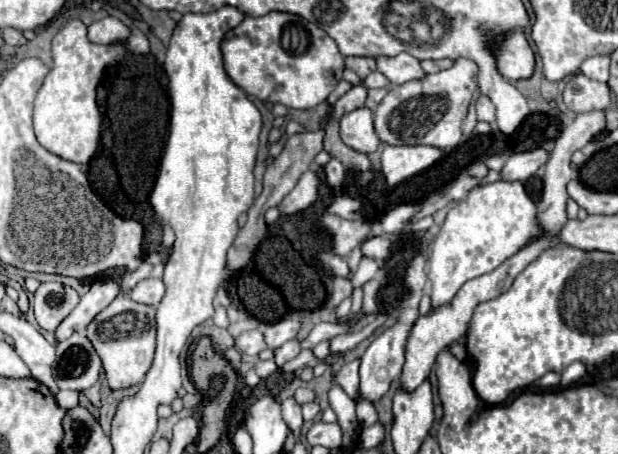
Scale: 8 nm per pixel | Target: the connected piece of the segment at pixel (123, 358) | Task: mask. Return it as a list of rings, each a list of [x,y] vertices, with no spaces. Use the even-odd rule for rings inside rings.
[[[121,294],[93,318],[87,326],[87,338],[103,362],[109,386],[113,390],[135,386],[145,378],[155,354],[155,306],[137,304]]]

